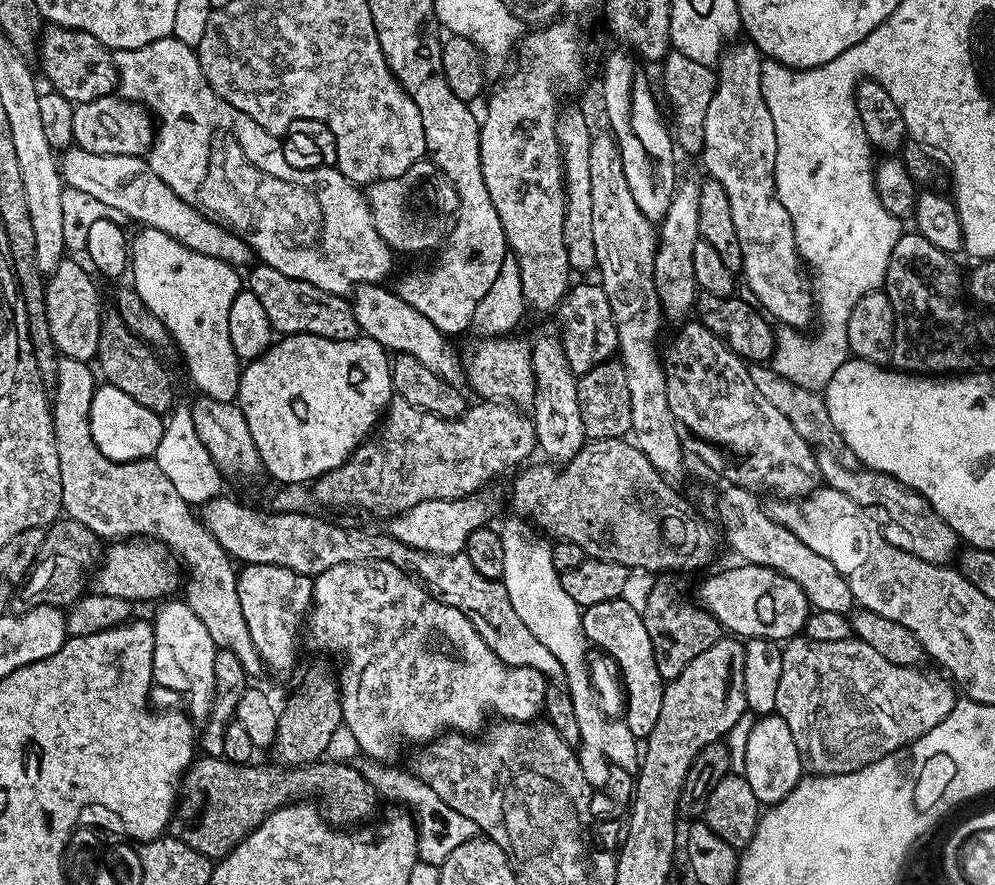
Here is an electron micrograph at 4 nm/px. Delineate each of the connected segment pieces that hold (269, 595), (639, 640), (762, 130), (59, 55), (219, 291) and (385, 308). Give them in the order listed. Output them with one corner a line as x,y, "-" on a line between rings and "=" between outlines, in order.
246,564
239,569
236,589
238,602
242,606
242,618
246,618
250,638
267,667
269,664
270,667
284,672
295,666
302,629
312,607
312,582
313,577
303,576
286,566
=
621,598
610,602
598,602
598,606
583,609
584,637
589,645
601,648
608,656
616,659
620,676
624,679
624,692
628,695
628,705
624,708
622,719
637,738
646,738
658,723
658,713
662,710
662,694
666,681
658,674
654,662
654,650
650,646
650,634
646,634
644,618
639,607
627,604
=
733,43
718,61
714,98
710,98
710,110
706,110
702,161
704,160
704,168
708,171
707,175
722,182
722,190
726,190
726,198
730,198
730,214
734,217
734,230
738,230
738,246
742,246
744,255
742,277
748,283
749,290
757,296
755,299
759,307
773,321
781,320
781,325
804,330
814,320
814,289
809,273
802,270
790,214
786,214
786,206
782,206
782,202
776,197
776,135
774,118
770,118
766,98
760,89
762,57
752,43
743,43
=
48,26
43,29
38,41
40,52
40,68
49,80
51,91
62,94
72,101
73,105
111,96
117,91
118,77
113,53
94,38
94,34
86,34
73,28
57,28
=
141,227
139,231
130,240
131,287
141,302
164,323
175,347
184,351
192,367
188,372
190,380
200,394
203,393
209,400
235,401
240,394
242,361
234,354
234,346
230,346
230,306
234,306
234,298
242,290
242,276
225,260
198,254
182,246
182,242
170,238
170,234
162,234
162,230
=
383,283
362,284
351,293
350,303
354,318
360,323
360,331
371,343
380,344
392,354
410,354
422,362
434,374
438,374
447,384
459,385
465,379
466,368
462,358
452,349
453,341
429,322
422,318
414,306
410,306
391,287

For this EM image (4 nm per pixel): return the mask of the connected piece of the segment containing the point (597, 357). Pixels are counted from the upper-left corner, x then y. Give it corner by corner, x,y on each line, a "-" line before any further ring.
573,283
560,304
558,315
560,315
558,332
562,337
568,366
573,373
589,372
592,368
598,367
601,362
605,362
615,355
618,350
616,323
613,311
610,310
610,302
606,302
606,292
602,290
600,283

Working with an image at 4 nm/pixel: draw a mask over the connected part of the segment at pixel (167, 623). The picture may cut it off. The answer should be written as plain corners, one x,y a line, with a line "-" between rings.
172,598
161,603
152,624
154,634
154,658
152,659
152,678
157,685
169,688
188,700
200,700
190,708
191,715
197,721
208,719
214,698
214,658
218,651
210,630
202,623
202,618
190,610
183,599

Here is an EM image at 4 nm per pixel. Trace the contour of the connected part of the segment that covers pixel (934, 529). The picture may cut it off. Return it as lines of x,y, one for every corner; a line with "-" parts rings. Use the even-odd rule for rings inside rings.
821,450
815,453
815,458
821,481
827,487
838,490
838,494
846,494
850,502
864,509
880,527
880,533
886,538
886,542
922,558
922,562
948,566
957,559
962,548
960,536
945,522
942,514
932,509
930,502
926,502
922,494
898,482
898,478
890,474
865,470
863,467
846,470
832,455

